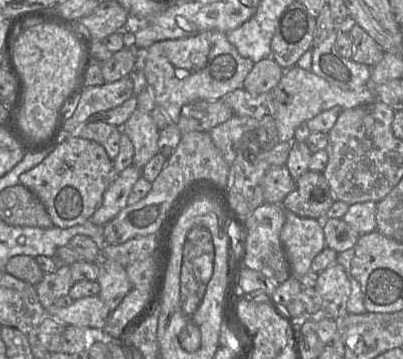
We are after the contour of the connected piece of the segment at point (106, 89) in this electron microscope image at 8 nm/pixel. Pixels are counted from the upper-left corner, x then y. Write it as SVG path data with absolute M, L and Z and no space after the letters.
M129 75L111 83L104 83L103 85L99 86L86 87L81 97L79 98L72 117L65 124L66 134L75 134L80 127L88 122L88 118L91 115L113 109L121 105L133 96L133 90L134 83Z

